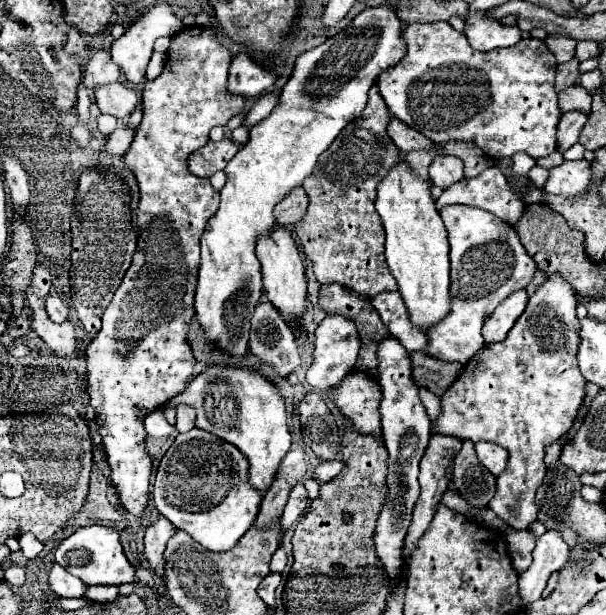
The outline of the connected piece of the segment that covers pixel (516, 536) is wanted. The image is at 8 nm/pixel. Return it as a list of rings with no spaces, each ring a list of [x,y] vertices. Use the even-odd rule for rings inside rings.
[[[511,527],[503,533],[503,539],[507,543],[507,549],[509,549],[509,557],[511,557],[511,563],[515,567],[517,573],[521,573],[523,569],[527,569],[531,565],[531,553],[533,553],[533,535],[531,531],[513,531]]]

